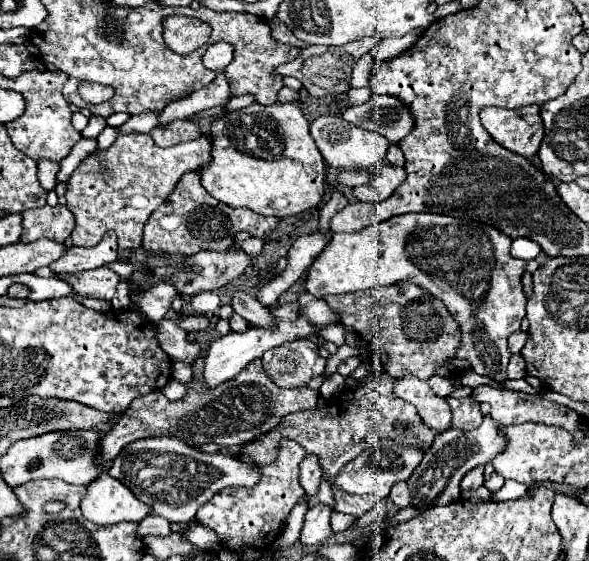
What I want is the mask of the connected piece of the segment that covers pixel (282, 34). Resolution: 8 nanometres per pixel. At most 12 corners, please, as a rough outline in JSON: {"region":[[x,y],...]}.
{"region":[[268,20],[272,36],[278,42],[306,48],[302,40],[290,32],[280,20]]}

